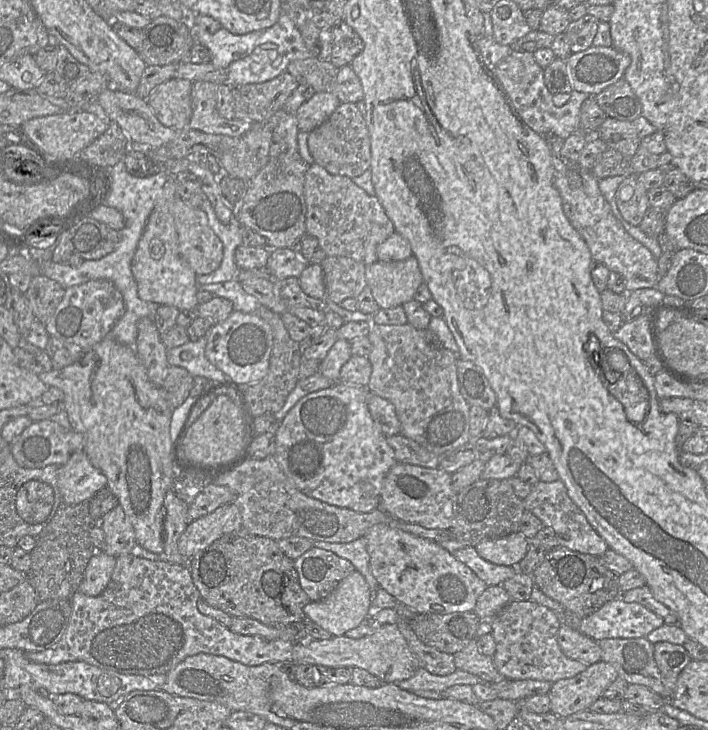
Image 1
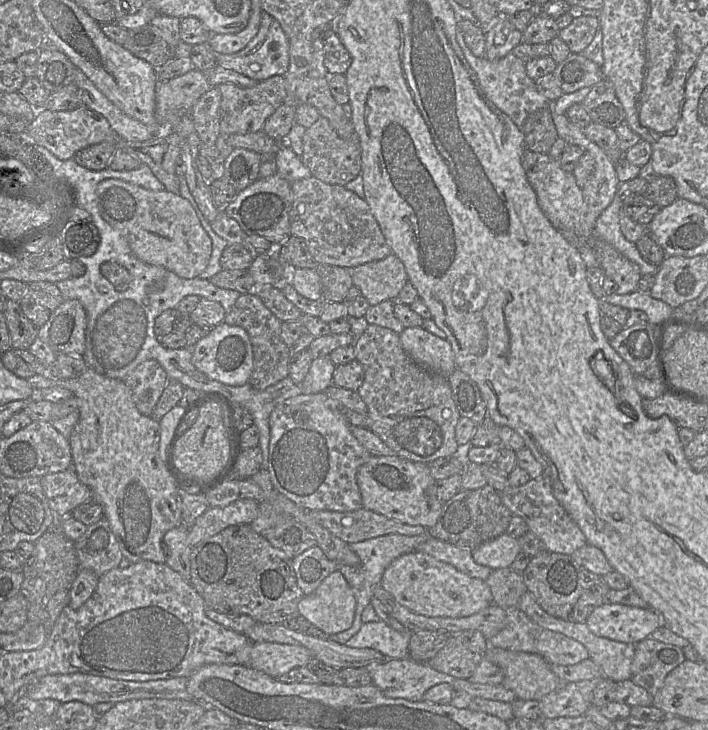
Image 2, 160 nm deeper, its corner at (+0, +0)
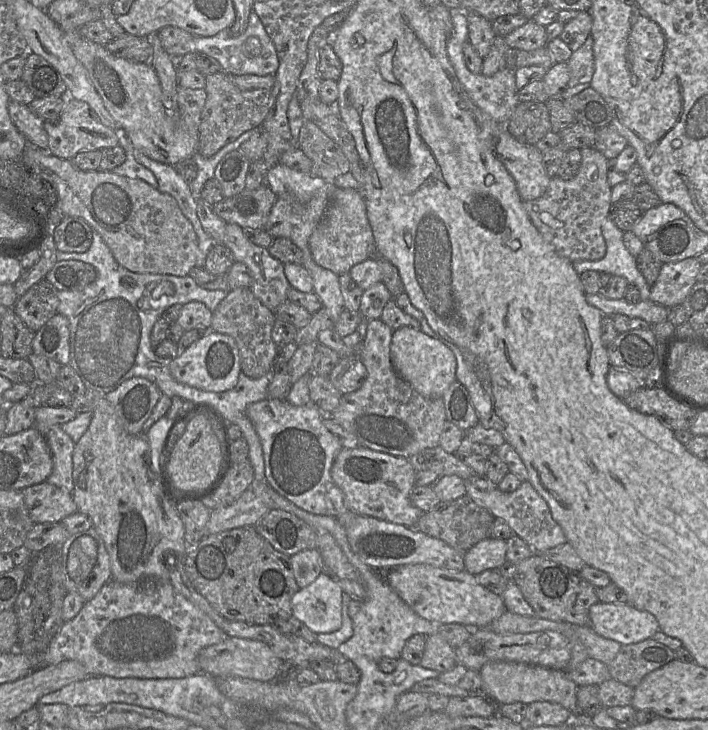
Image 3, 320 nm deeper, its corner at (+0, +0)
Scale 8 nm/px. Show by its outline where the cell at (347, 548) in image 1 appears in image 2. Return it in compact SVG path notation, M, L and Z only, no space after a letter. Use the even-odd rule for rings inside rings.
M428 532L418 536L404 536L400 534L389 534L357 543L348 543L349 548L355 552L359 559L360 565L357 567L339 565L339 571L344 575L356 598L356 612L353 624L343 632L330 635L329 639L339 644L346 644L347 641L358 633L363 622L362 612L370 604L374 597L374 591L377 586L381 585L381 579L385 569L399 556L416 551L420 546L433 538Z

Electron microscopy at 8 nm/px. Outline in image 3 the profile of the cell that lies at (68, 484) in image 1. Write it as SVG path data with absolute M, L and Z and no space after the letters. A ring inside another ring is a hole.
M46 481L22 491L30 518L35 524L60 523L63 518L78 511L70 492Z

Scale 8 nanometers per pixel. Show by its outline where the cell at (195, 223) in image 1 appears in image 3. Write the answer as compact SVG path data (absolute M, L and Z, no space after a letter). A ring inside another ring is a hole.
M27 143L22 160L16 166L28 167L48 180L56 193L55 203L65 216L83 218L96 230L119 265L139 274L169 274L184 277L195 267L198 237L191 222L183 215L176 200L169 194L160 192L139 178L129 178L112 171L82 171L71 160L61 159L48 150Z

